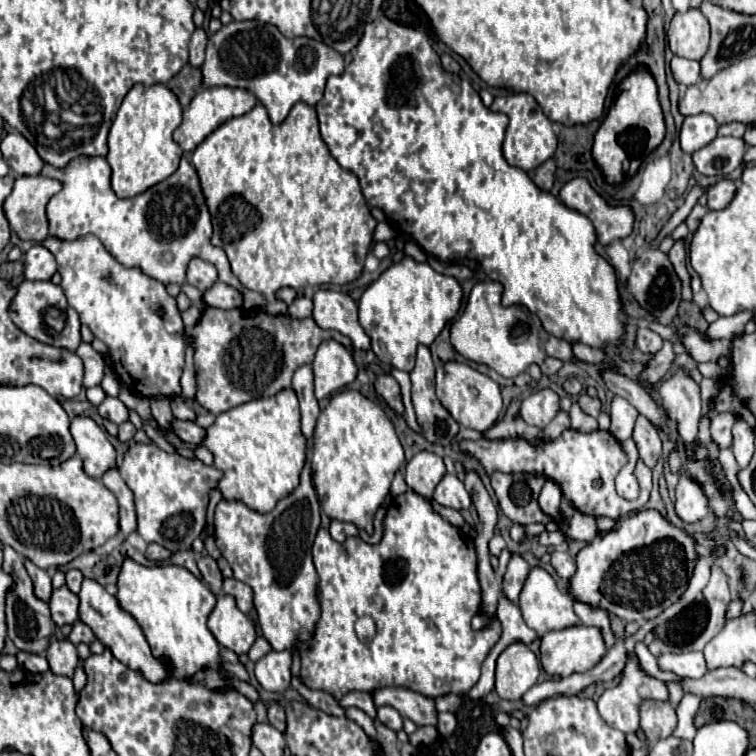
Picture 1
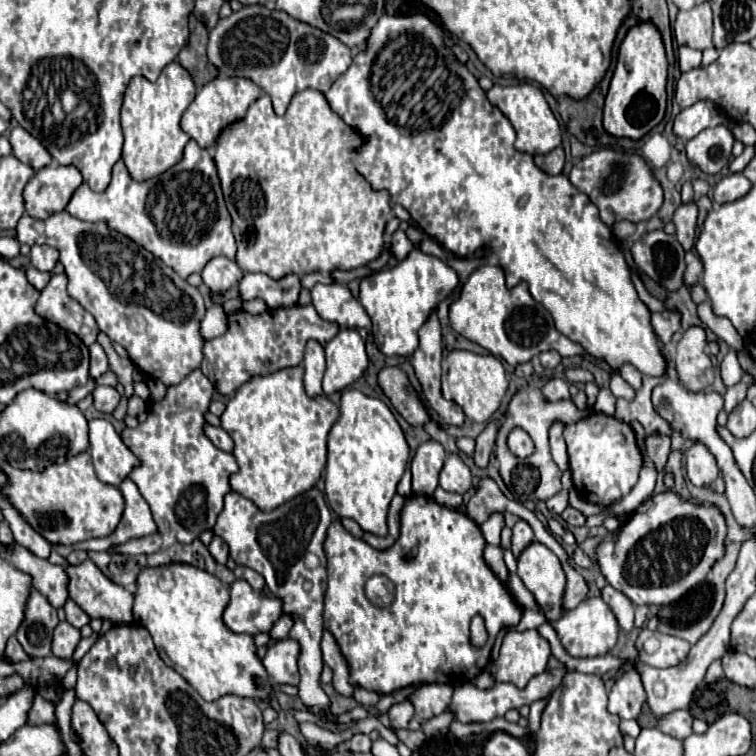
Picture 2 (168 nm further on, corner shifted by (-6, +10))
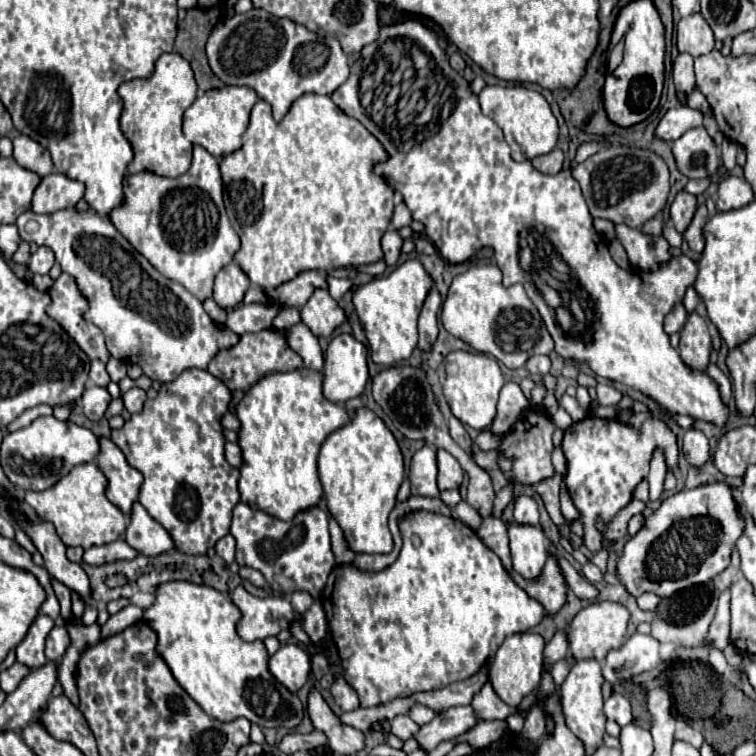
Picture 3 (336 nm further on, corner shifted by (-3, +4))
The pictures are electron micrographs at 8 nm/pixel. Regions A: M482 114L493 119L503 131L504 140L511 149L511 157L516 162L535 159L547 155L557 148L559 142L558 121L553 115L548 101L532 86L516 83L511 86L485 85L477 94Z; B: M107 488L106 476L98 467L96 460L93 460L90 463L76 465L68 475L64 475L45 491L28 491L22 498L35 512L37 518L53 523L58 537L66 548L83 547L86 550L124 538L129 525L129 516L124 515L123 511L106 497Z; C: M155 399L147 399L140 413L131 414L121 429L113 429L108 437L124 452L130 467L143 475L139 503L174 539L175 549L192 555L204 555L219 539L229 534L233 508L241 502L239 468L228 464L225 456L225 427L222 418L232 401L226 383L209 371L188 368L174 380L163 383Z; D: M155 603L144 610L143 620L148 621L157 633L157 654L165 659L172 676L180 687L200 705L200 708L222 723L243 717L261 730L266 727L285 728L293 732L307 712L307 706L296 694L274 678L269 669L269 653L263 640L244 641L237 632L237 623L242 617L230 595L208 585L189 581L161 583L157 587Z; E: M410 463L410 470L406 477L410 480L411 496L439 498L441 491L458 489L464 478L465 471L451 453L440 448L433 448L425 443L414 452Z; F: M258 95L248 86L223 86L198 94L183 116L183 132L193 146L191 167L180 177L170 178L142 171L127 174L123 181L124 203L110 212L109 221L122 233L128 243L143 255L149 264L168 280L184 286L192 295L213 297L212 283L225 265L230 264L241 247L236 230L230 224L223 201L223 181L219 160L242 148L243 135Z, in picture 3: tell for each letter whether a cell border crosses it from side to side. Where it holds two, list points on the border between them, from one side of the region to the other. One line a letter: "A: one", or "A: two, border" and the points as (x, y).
A: one
B: one
C: one
D: one
E: two, border (436, 449), (436, 484), (440, 491)
F: two, border (194, 145), (200, 144), (218, 160)

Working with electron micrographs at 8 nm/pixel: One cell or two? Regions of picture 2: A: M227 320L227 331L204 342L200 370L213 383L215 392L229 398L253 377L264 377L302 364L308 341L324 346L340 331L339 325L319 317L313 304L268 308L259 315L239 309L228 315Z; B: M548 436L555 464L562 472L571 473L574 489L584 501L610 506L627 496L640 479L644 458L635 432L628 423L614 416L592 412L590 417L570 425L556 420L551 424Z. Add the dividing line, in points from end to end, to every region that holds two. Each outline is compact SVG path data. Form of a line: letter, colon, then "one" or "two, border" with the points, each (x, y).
A: one
B: two, border (565, 424), (562, 435), (569, 460), (568, 470)

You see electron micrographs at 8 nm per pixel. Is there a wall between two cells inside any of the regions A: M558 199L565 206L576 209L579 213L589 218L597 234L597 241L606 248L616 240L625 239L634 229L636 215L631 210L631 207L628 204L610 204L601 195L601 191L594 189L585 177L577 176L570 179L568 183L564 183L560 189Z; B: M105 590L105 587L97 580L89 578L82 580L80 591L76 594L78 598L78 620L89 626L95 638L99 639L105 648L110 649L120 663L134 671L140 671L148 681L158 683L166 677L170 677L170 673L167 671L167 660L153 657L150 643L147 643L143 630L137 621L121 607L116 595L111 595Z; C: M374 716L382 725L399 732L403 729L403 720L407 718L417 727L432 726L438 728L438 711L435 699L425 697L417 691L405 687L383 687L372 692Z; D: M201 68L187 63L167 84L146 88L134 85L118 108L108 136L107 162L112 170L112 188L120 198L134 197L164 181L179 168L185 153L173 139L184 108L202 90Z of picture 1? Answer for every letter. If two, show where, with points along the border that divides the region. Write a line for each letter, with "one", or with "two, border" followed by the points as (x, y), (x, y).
A: one
B: one
C: two, border (375, 709), (384, 705), (392, 706), (403, 718)
D: two, border (167, 84), (166, 86), (176, 96), (183, 108)

